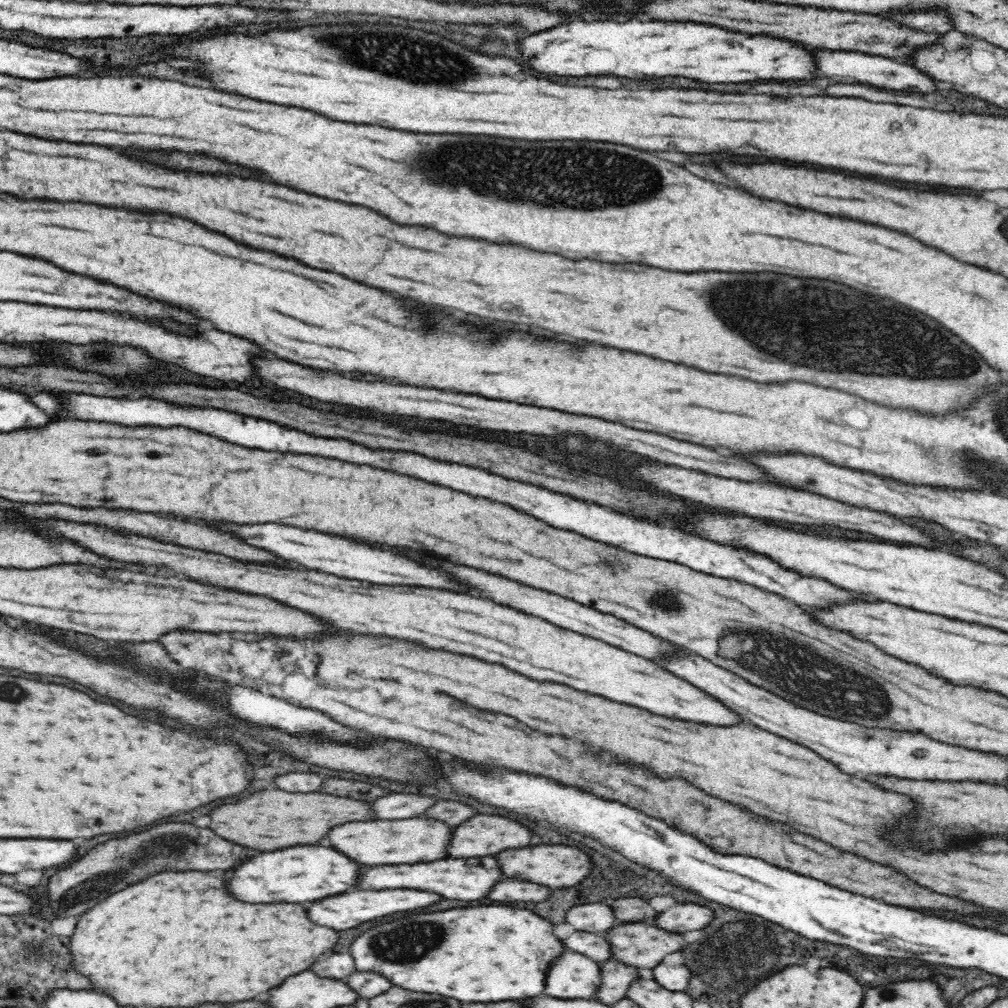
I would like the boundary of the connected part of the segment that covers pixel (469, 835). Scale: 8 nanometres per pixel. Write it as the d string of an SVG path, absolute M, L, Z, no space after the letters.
M478 814L474 818L468 818L466 822L462 822L460 826L454 828L450 846L448 846L448 854L452 858L474 858L474 856L492 856L498 854L502 850L508 848L524 848L530 844L532 832L518 824L512 822L508 818L500 818L500 816L488 816L488 814Z

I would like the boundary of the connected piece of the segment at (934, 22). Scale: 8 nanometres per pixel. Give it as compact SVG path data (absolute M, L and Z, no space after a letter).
M914 8L914 10L896 10L896 12L880 12L880 19L894 21L898 25L904 25L922 31L924 33L936 33L944 36L955 29L953 18L943 8Z

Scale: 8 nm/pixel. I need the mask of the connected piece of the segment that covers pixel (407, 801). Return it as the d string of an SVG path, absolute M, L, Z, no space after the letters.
M388 794L372 802L372 812L380 820L404 820L420 816L436 800L416 794Z

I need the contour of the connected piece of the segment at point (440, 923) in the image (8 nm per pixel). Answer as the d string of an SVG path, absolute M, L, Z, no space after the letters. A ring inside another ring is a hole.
M510 906L452 908L400 918L398 922L370 928L349 947L356 971L380 974L404 990L440 994L460 1002L500 1002L538 996L544 990L550 962L564 952L562 942L552 934L552 924L546 918Z

